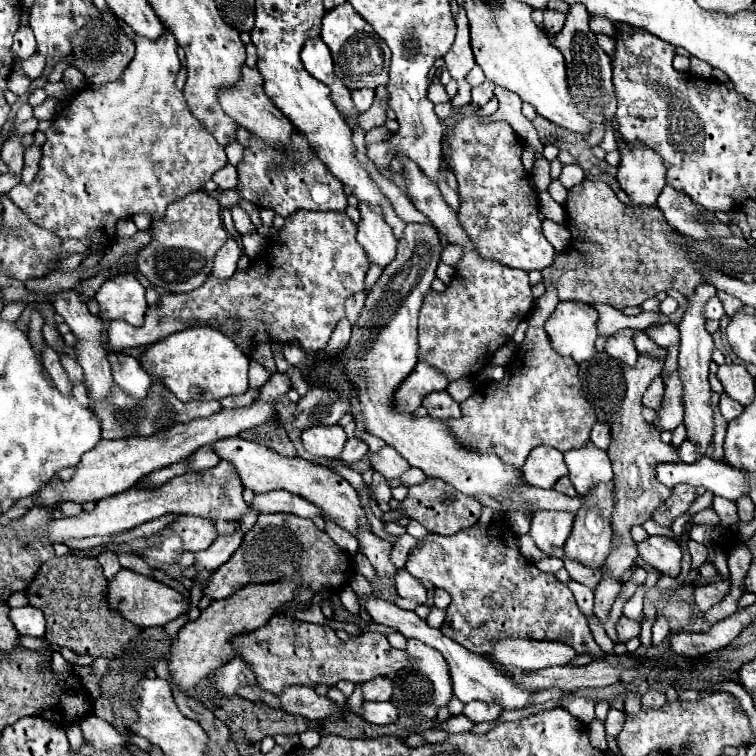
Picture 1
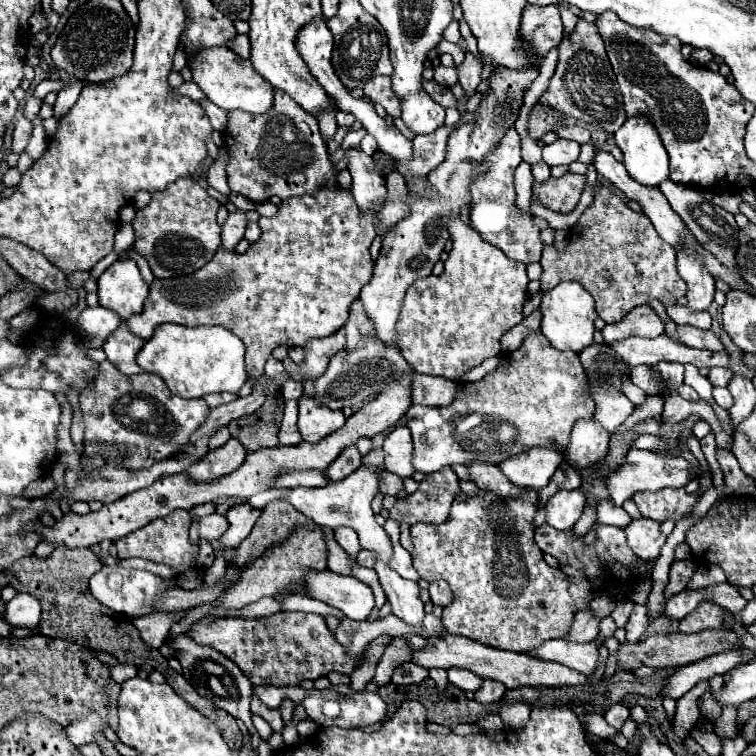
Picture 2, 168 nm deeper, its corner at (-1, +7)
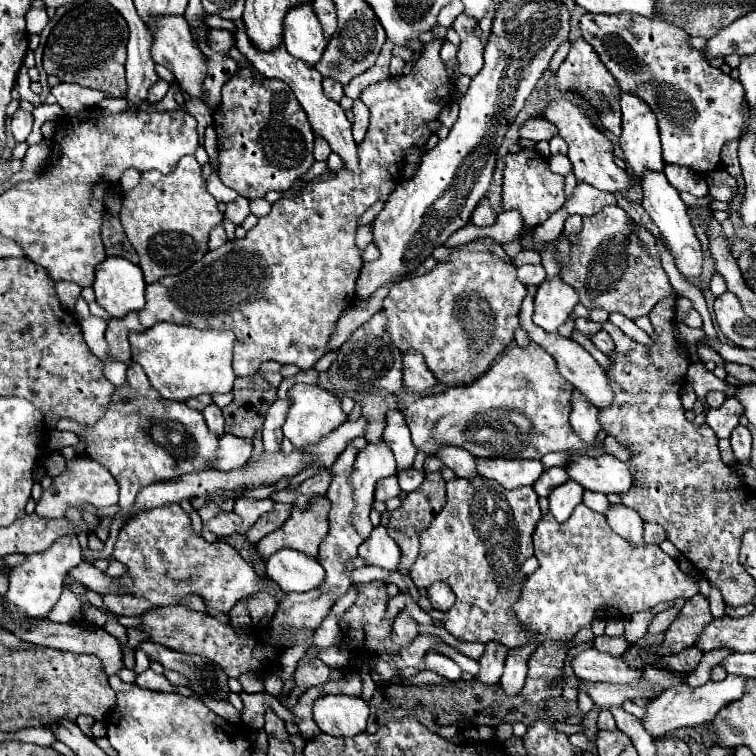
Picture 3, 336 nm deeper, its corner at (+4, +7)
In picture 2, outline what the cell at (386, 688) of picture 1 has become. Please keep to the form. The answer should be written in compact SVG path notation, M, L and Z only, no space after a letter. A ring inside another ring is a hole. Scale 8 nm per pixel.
M395 637L389 647L385 649L379 665L377 665L377 671L375 671L375 683L377 685L387 685L391 681L391 675L393 675L393 669L405 661L409 661L409 653L411 653L411 647L409 643L403 639L403 637Z

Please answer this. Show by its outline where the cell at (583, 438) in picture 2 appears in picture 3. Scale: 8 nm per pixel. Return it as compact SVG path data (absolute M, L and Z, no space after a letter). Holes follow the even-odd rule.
M574 389L572 399L574 401L572 401L570 425L586 445L594 445L598 441L598 433L602 431L600 421L598 421L598 409L594 405L590 405L588 401L584 401L584 397L580 397L580 393L576 393L576 389Z

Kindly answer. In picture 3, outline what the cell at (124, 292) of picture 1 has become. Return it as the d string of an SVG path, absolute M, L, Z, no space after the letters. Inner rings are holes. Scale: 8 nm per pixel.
M108 257L96 267L96 279L94 279L94 293L96 301L102 309L110 313L110 317L124 317L130 311L140 311L146 303L144 291L146 291L146 281L138 265L132 265L124 257Z

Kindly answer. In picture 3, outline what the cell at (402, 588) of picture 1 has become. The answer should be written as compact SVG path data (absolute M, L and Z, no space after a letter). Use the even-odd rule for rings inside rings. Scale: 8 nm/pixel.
M378 525L372 531L372 537L358 547L358 555L366 561L366 565L376 565L386 571L396 571L400 563L400 547L388 535L386 527Z

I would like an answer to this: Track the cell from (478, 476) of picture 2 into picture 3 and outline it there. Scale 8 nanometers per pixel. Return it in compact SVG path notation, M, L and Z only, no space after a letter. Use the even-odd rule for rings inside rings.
M444 447L440 449L440 453L436 453L438 459L442 459L442 463L446 467L450 467L458 477L466 477L472 479L478 475L476 471L476 459L464 451L464 449L456 449L456 447Z

